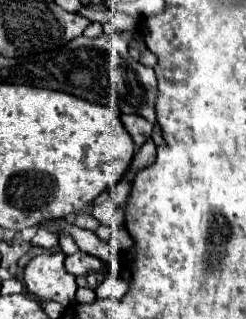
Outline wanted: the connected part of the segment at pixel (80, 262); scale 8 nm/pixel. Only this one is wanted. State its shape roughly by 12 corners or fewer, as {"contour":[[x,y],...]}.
{"contour":[[88,253],[66,257],[66,271],[88,275],[106,265]]}

